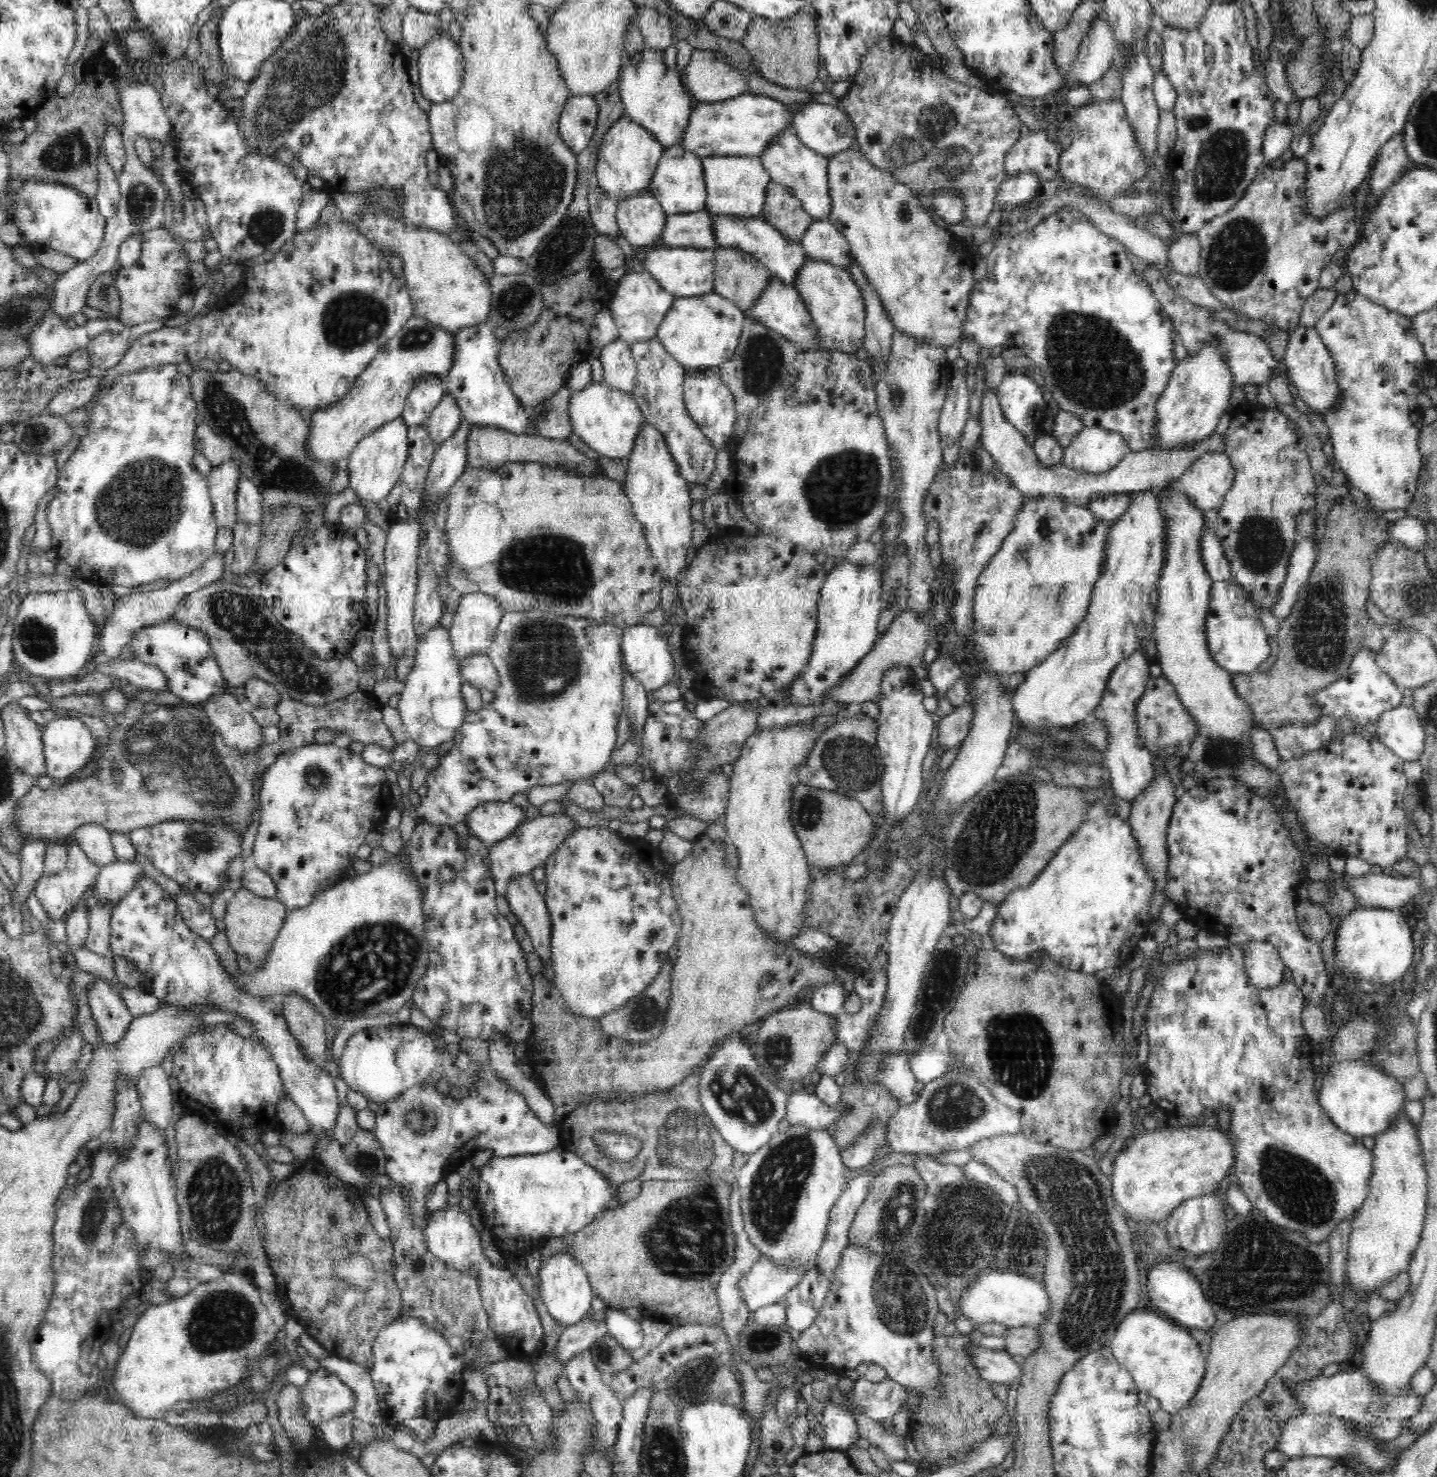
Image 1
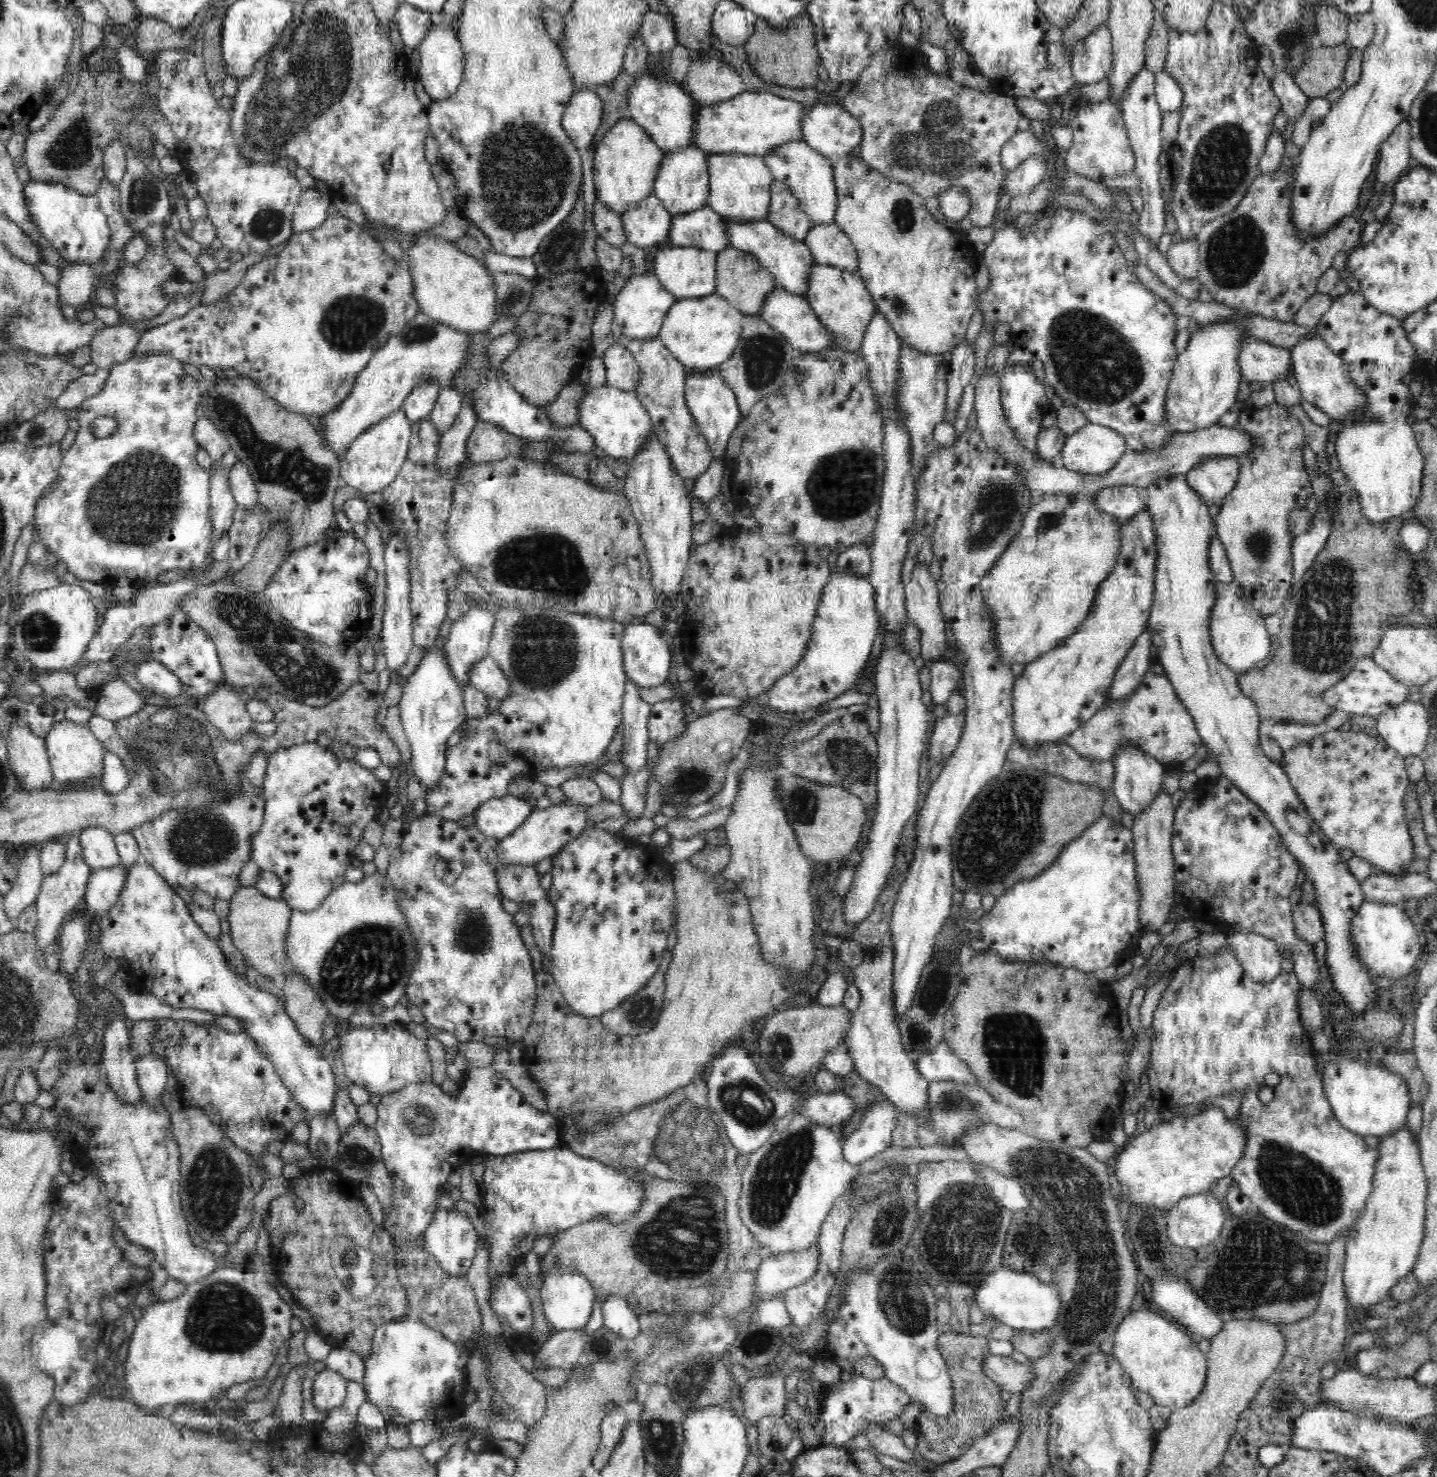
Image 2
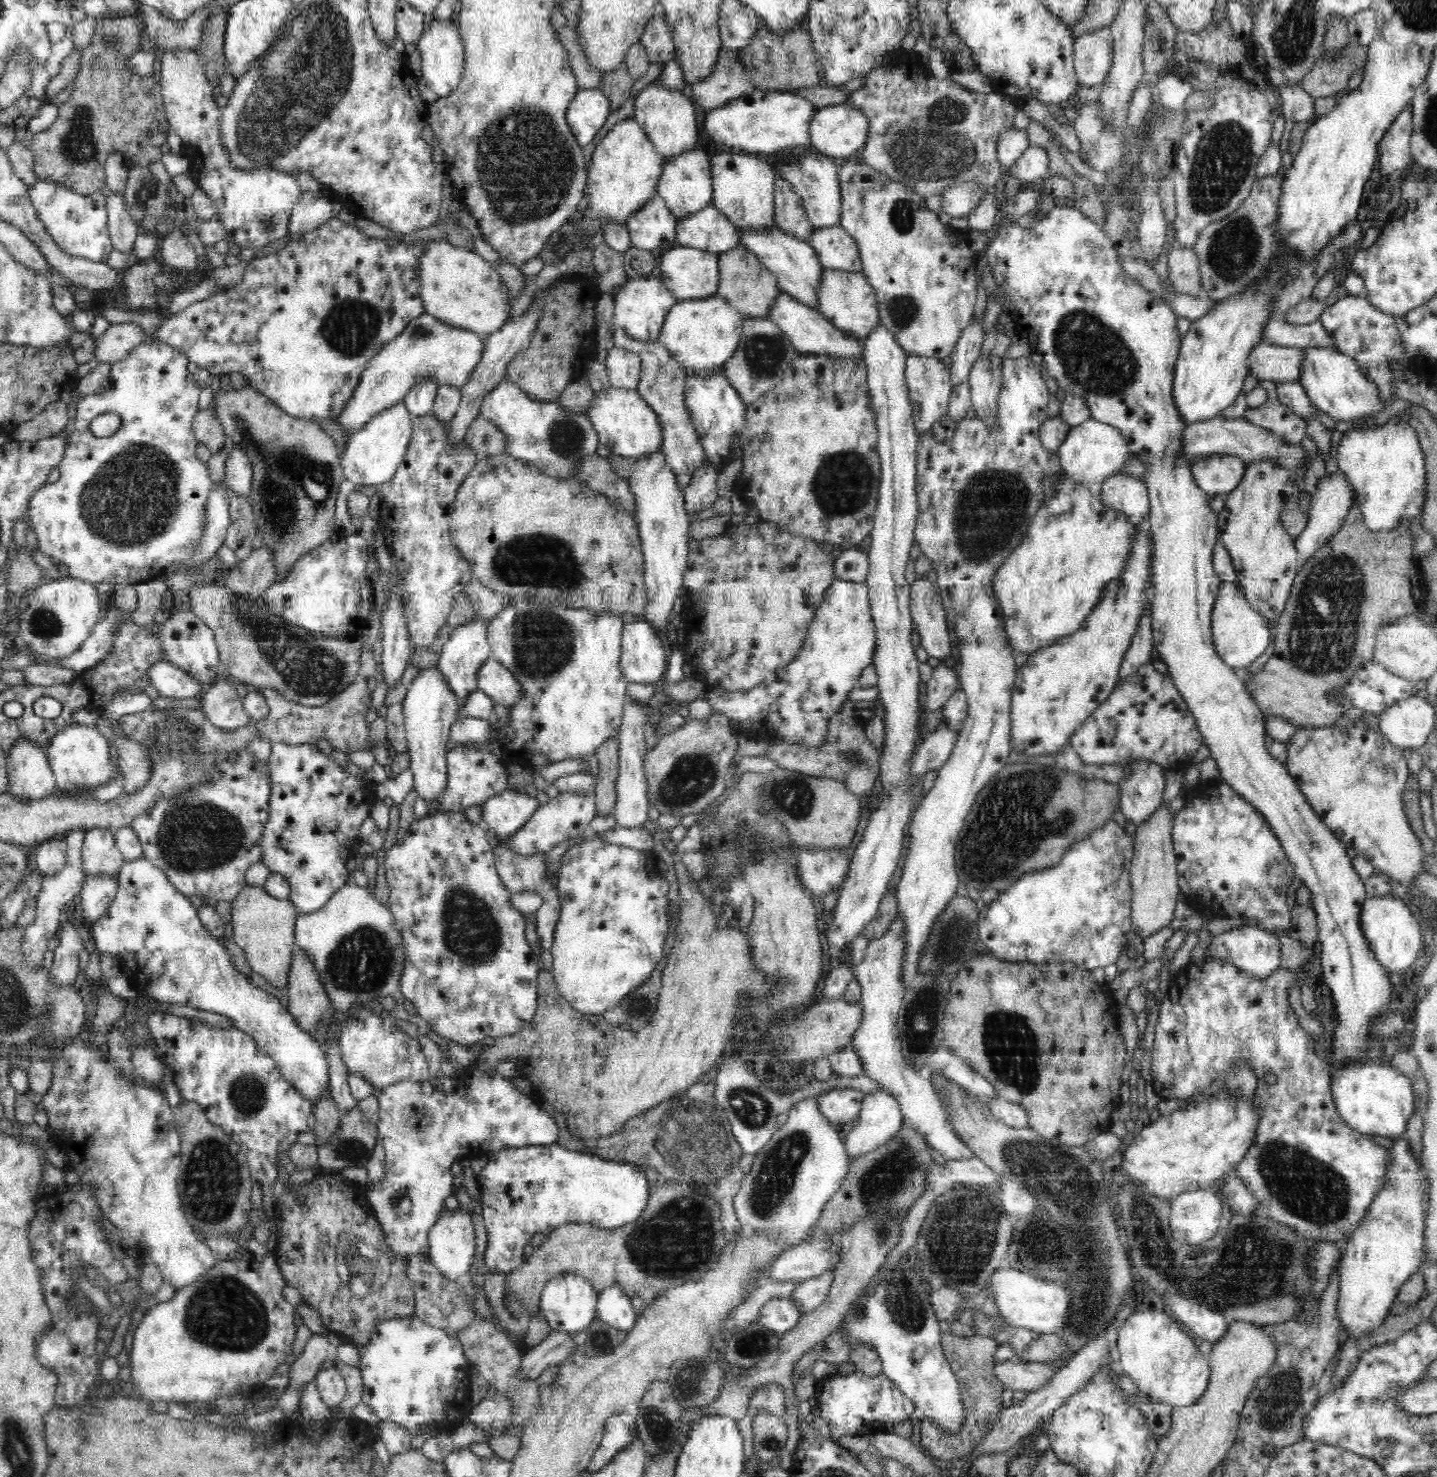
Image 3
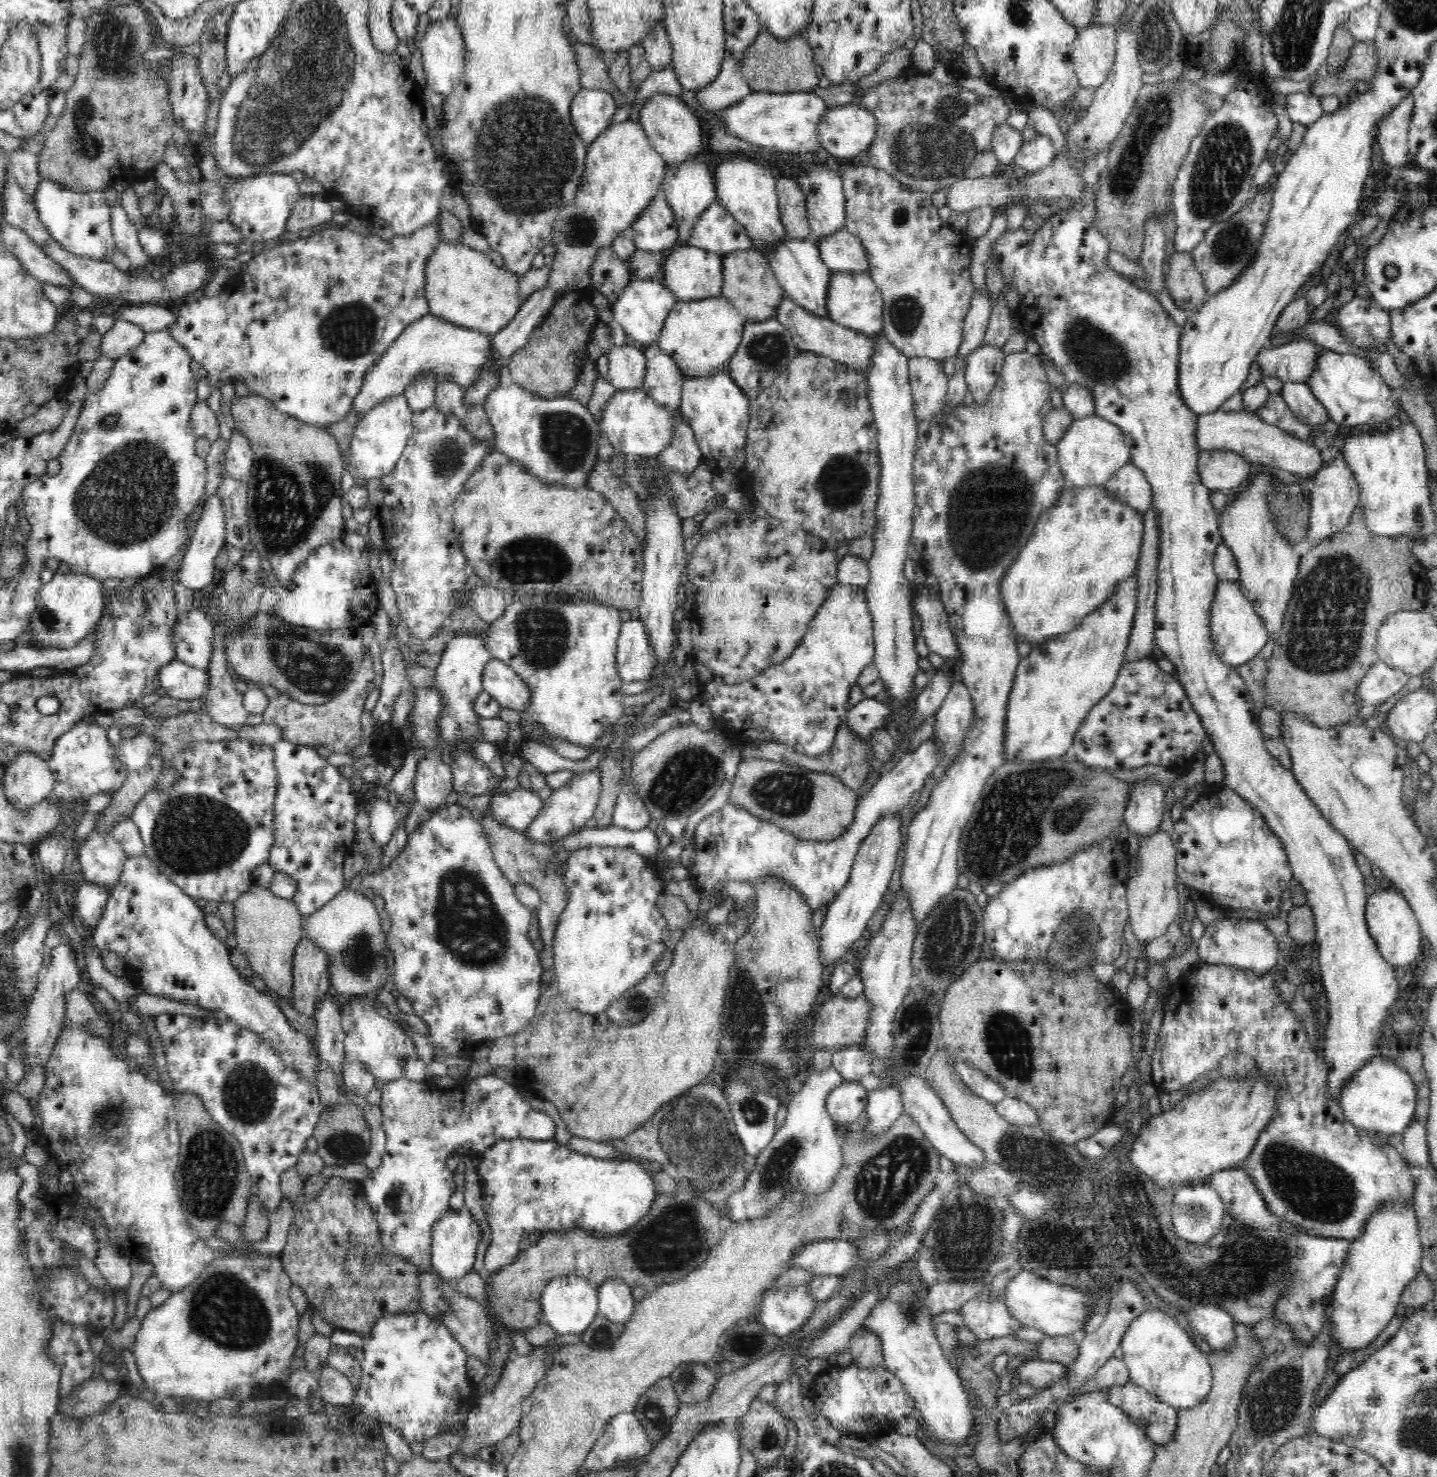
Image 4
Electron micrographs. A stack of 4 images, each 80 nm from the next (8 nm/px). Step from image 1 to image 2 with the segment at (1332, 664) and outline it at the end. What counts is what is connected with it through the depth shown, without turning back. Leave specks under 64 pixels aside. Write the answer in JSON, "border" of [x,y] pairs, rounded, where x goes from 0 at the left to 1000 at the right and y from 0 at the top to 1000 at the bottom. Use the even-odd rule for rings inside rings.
{"border":[[[936,330],[930,336],[930,345],[927,349],[924,366],[912,387],[905,394],[900,395],[896,409],[892,413],[889,439],[886,446],[878,453],[870,453],[862,457],[862,465],[874,476],[878,494],[882,494],[888,489],[919,490],[928,481],[919,473],[921,468],[937,458],[946,445],[955,444],[962,429],[966,425],[965,419],[967,417],[980,416],[984,413],[981,390],[985,384],[983,377],[974,376],[974,373],[980,373],[976,371],[973,363],[973,358],[977,354],[976,350],[968,351],[960,355],[952,353],[948,347],[946,336],[942,330]]]}

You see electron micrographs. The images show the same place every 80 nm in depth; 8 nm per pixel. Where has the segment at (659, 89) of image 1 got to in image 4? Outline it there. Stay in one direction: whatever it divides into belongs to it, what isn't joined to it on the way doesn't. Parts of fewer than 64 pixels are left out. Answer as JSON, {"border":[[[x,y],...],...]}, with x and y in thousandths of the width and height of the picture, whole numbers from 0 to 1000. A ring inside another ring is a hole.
{"border":[[[458,64],[452,66],[445,74],[444,83],[449,88],[455,102],[460,104],[465,112],[473,112],[485,106],[489,102],[487,100],[491,100],[487,81],[473,65]]]}

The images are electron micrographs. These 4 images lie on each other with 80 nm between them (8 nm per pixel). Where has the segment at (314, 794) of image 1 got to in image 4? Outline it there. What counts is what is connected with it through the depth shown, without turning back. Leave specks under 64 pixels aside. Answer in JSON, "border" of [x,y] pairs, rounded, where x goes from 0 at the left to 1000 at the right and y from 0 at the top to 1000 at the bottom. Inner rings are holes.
{"border":[[[198,500],[192,502],[189,506],[193,523],[193,538],[191,544],[191,573],[186,584],[192,591],[200,592],[207,597],[206,604],[202,609],[206,612],[207,617],[214,621],[224,615],[239,602],[239,585],[247,570],[247,557],[250,546],[255,542],[250,539],[249,535],[246,535],[244,527],[238,525],[234,519],[231,519],[227,513],[221,510],[221,506],[207,504]]]}

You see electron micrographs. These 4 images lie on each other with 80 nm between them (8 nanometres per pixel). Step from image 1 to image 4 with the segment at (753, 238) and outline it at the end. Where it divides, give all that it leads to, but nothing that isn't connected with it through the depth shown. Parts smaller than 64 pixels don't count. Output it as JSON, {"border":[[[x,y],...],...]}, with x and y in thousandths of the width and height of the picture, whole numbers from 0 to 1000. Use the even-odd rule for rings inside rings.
{"border":[[[546,162],[535,170],[531,169],[531,174],[534,175],[539,187],[548,201],[554,206],[563,210],[564,213],[576,215],[576,196],[578,196],[578,183],[570,173],[568,164],[563,162]]]}

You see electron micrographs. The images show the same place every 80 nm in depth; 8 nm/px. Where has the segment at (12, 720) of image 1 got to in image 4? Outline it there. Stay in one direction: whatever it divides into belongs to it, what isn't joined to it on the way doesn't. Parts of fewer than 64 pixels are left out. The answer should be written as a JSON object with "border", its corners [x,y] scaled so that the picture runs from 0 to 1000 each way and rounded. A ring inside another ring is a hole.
{"border":[[[18,508],[13,510],[3,519],[2,536],[12,548],[21,548],[36,540],[38,527],[29,513]]]}

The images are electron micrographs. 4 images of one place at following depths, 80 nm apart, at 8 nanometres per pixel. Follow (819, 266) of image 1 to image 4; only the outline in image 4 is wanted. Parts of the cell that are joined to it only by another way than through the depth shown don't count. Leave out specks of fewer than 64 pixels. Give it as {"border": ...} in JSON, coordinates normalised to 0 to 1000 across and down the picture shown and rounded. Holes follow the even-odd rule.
{"border":[[[579,184],[576,196],[577,215],[597,225],[608,227],[615,223],[615,204],[606,186],[603,185]]]}

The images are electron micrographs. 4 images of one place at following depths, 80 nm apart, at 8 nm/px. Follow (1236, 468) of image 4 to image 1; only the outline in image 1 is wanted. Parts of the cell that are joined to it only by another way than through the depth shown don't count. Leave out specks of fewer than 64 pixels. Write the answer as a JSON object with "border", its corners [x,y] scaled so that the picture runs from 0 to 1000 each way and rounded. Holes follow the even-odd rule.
{"border":[[[851,306],[835,308],[820,322],[822,330],[834,345],[848,345],[859,324],[859,318]]]}

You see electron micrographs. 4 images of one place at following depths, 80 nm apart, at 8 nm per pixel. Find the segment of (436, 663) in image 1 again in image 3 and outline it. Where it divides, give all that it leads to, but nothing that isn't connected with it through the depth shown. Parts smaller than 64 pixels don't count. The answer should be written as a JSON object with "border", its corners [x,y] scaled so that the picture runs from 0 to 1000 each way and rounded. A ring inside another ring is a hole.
{"border":[[[304,451],[296,452],[293,453],[293,456],[286,462],[283,466],[283,471],[280,474],[280,484],[281,484],[281,493],[283,500],[283,509],[285,511],[285,522],[288,525],[288,533],[293,541],[301,544],[308,539],[308,536],[310,534],[312,531],[312,519],[311,519],[311,510],[310,504],[312,504],[312,497],[315,491],[319,487],[319,472],[316,468],[313,466],[312,461],[309,457],[306,456]]]}

